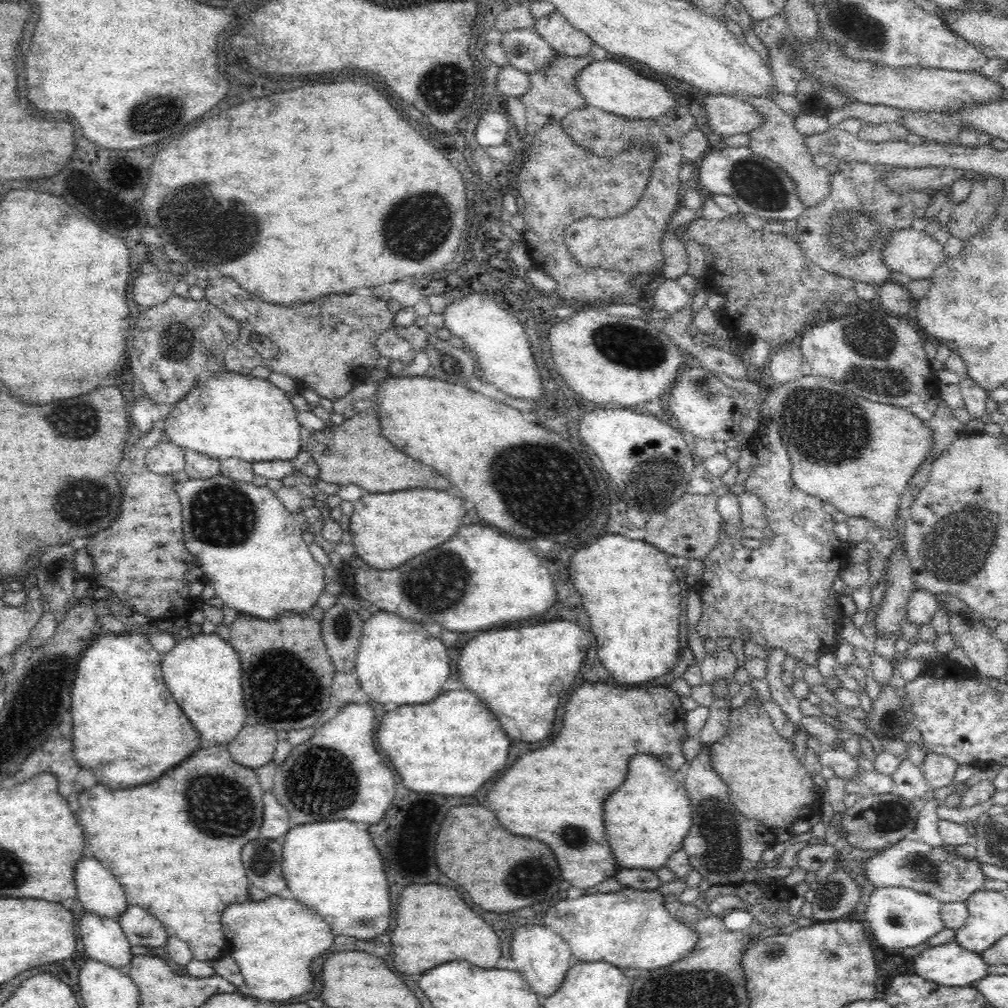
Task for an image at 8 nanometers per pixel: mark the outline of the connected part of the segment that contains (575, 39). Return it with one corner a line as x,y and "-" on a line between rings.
558,11
536,19
534,29
559,56
585,57
595,42
574,28

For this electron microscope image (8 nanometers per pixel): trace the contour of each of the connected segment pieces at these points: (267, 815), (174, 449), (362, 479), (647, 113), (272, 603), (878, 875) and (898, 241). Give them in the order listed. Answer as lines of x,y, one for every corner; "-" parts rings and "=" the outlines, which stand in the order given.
273,791
264,792
262,798
264,810
260,834
270,840
281,840
292,827
287,810
278,802
=
164,439
150,448
145,463
156,475
171,475
184,470
185,449
=
376,412
356,413
356,416
346,419
340,425
327,425
324,430
314,432
307,440
306,449
313,456
313,460
319,466
318,479
332,484
345,485
356,484
368,493
396,492
411,488
436,488
436,490
450,490
450,482
444,480
436,470
424,466
418,460
412,460
411,456
394,447
384,435
382,435
381,423
=
614,58
590,62
575,78
573,82
577,93
586,99
586,105
601,108
632,120
654,119
664,116
668,110
678,106
678,98
672,90
668,90
662,82
646,78
=
219,473
204,480
178,481
175,490
182,507
184,544
203,570
202,579
212,584
215,596
221,598
223,604
262,620
276,620
284,612
310,615
324,590
324,566
312,557
308,544
302,539
300,523
284,507
276,492
=
914,836
880,849
880,852
864,863
866,878
875,888
905,887
932,896
942,903
966,902
984,887
987,876
980,869
976,858
964,859
957,852
933,847
=
911,227
894,232
882,250
882,259
889,270
911,279
928,279
946,257
940,241

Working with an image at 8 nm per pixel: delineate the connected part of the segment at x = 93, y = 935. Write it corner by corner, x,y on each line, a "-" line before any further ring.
85,912
80,916
81,940
85,953
92,960
99,960
114,968
127,970
132,960
130,944
118,919
96,916

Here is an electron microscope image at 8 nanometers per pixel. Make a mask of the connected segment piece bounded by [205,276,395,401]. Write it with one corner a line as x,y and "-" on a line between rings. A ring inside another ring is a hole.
228,276
208,281
205,300
239,324
238,338
225,352
226,370
248,375
256,366
264,366
290,376
301,391
314,390
320,397
332,401
365,382
368,371
378,367
378,358
381,357
376,347
378,336
395,325
395,315
388,309
387,302
369,292
362,293
362,296
330,294
318,296
306,304
294,302
282,306
262,302
-
252,334
264,335
276,344
277,356
273,359
259,356
250,345

